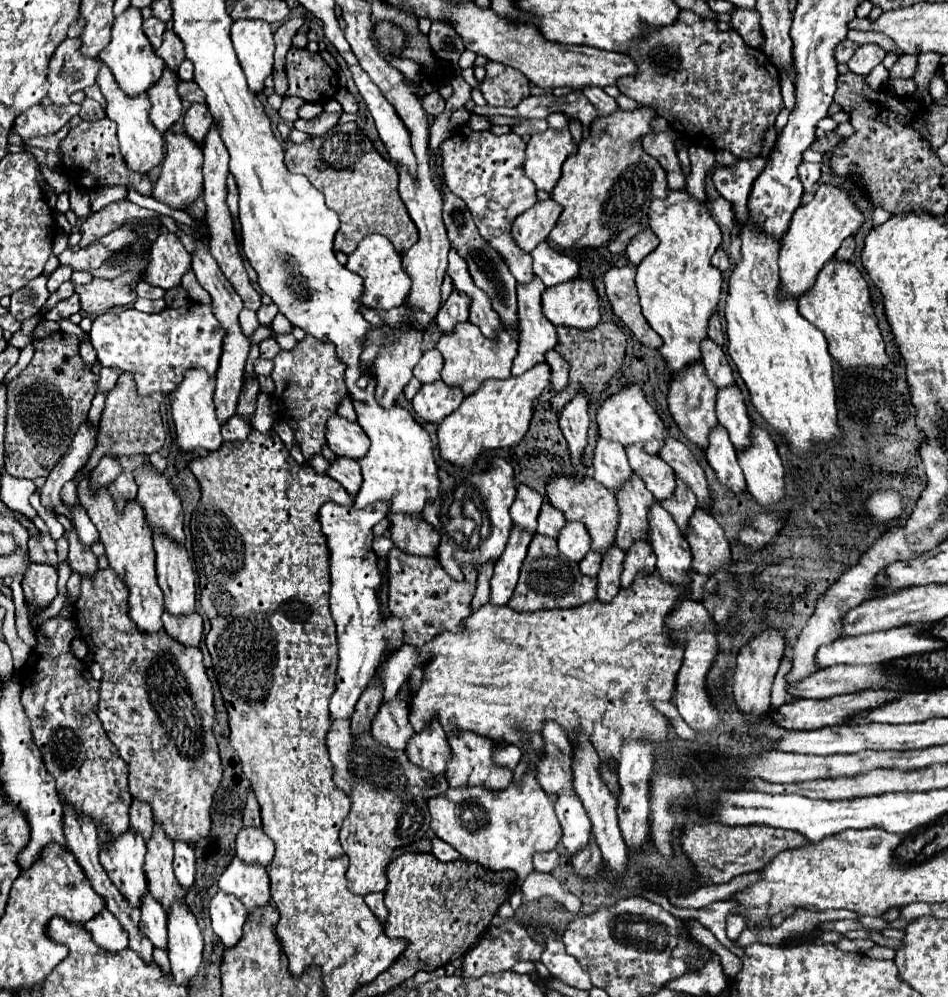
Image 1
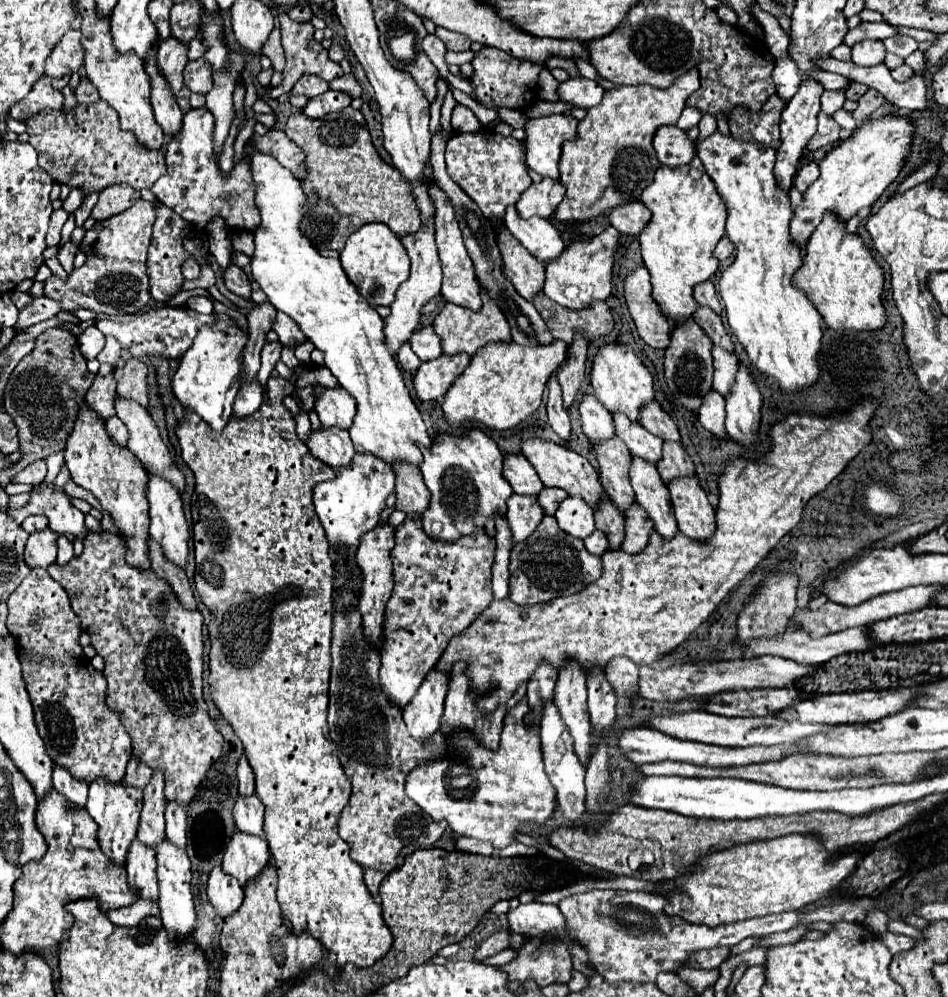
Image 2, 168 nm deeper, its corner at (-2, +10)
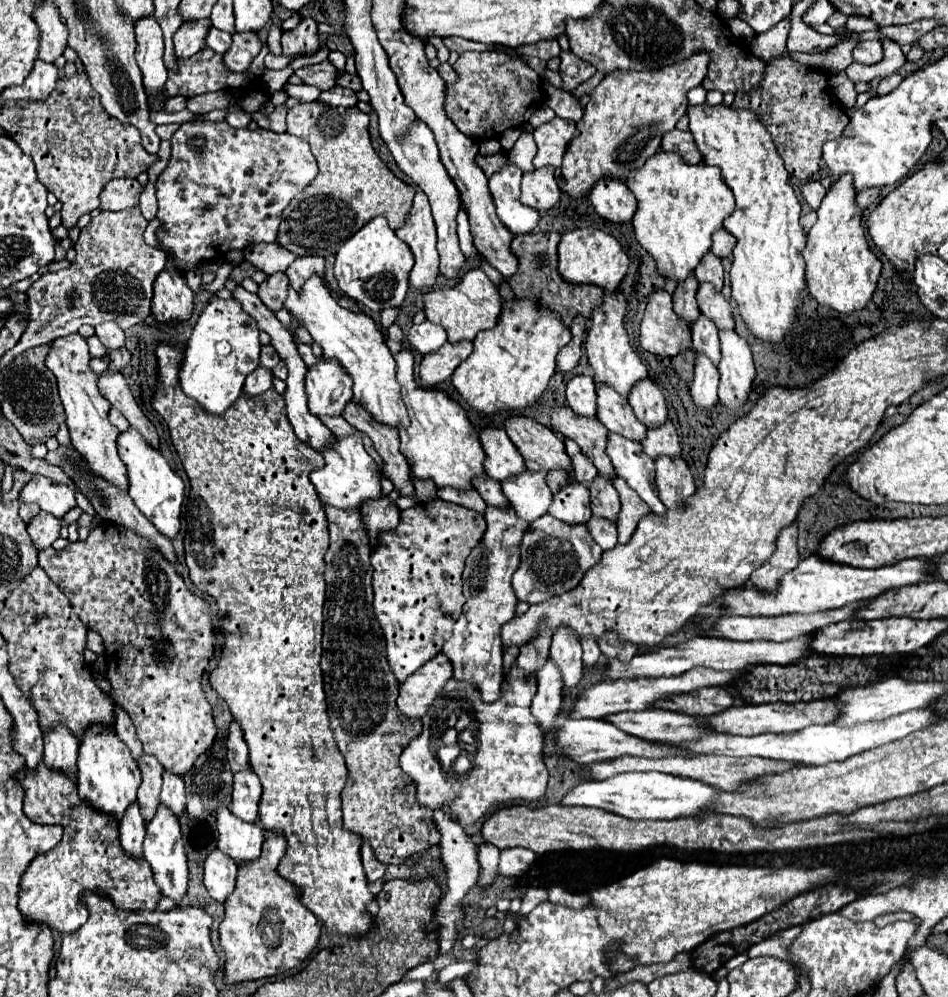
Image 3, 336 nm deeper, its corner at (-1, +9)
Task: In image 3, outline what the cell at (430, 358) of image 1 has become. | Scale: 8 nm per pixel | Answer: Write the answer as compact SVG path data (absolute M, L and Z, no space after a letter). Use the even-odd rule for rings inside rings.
M423 320L421 324L413 324L409 328L409 344L419 352L419 354L429 354L429 352L435 352L437 348L441 348L441 344L447 342L447 332L445 328L429 322L429 320Z

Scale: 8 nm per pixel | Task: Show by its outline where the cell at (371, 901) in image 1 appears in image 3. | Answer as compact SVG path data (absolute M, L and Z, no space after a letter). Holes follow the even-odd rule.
M365 840L363 846L361 846L361 856L363 856L363 868L365 868L365 872L367 872L367 880L369 880L369 882L381 880L383 874L385 874L385 866L383 866L379 860L375 860L373 848L369 846L367 840Z

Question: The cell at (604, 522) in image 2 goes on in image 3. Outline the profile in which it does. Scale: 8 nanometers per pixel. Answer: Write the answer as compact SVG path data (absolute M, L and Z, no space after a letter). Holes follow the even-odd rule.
M597 476L591 486L591 510L595 516L617 520L619 514L619 494L613 488L613 480L605 476Z

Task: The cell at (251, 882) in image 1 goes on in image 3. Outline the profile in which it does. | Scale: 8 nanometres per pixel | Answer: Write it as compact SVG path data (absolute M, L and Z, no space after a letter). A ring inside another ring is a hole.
M227 806L217 808L215 820L219 830L217 848L229 854L235 862L255 860L261 854L263 830L257 822L249 824L239 820L237 816L233 816L233 812Z

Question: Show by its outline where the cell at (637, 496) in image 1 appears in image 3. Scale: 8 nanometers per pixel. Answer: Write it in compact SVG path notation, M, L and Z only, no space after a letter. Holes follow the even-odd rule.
M559 406L551 410L551 428L555 430L555 434L577 442L581 452L595 464L601 476L617 478L611 460L605 454L609 432L597 418L577 416L569 406Z

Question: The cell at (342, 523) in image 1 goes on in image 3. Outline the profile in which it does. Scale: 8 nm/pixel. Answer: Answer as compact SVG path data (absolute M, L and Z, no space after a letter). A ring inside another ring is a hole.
M333 434L333 444L329 444L329 448L321 454L325 458L325 466L321 470L313 470L309 476L321 502L331 504L341 510L349 510L349 508L359 508L367 498L381 496L379 466L365 452L363 440L359 434L347 434L347 436Z

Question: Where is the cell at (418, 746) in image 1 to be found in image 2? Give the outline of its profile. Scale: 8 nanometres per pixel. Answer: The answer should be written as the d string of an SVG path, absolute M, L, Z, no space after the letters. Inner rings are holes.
M432 669L414 699L410 701L410 705L404 709L404 723L416 741L426 743L438 731L446 687L448 677Z

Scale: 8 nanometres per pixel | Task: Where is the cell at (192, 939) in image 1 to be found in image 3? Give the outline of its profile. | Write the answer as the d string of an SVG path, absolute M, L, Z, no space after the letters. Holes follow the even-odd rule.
M159 804L153 820L147 822L147 834L145 834L145 842L143 842L143 856L153 868L155 882L161 888L161 894L169 896L177 904L181 904L183 896L187 892L189 870L187 870L187 858L185 858L185 850L183 850L183 842L181 842L179 818L173 812L169 812L169 808L165 808L165 804Z

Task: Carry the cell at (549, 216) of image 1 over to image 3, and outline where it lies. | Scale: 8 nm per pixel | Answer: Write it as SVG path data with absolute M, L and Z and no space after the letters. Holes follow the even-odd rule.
M555 168L525 172L521 180L521 202L535 210L549 210L557 204L561 192L555 180Z

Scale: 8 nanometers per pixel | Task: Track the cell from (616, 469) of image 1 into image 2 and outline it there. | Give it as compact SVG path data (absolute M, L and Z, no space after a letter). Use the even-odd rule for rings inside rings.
M586 395L580 403L580 415L582 415L582 431L588 437L592 445L612 439L614 433L614 419L612 413L608 413L594 395Z

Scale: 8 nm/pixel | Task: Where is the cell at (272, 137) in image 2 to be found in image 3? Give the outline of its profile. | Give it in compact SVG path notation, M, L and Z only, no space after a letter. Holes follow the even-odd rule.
M185 122L181 124L181 128L173 134L171 138L171 160L169 160L169 166L161 172L161 176L157 178L157 200L159 200L159 212L157 212L157 218L161 222L161 228L157 230L157 242L159 242L159 248L173 260L173 264L181 270L181 272L189 272L189 270L195 270L201 260L211 260L211 258L223 258L227 252L233 252L233 250L243 250L247 246L253 246L253 244L261 244L261 242L275 242L277 238L277 228L279 228L279 222L281 222L281 212L285 210L285 206L317 176L317 162L311 154L311 148L305 140L297 138L297 136L291 136L291 134L277 134L277 132L271 132L271 130L263 130L263 128L257 128L257 130L249 130L249 128L231 128L227 122Z

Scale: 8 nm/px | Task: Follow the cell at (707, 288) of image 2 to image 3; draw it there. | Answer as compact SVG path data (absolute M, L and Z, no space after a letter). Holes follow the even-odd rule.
M711 250L701 258L699 266L695 268L695 276L697 280L703 284L703 282L711 282L713 286L721 288L723 286L723 266L721 266L721 260L717 256L711 254Z

